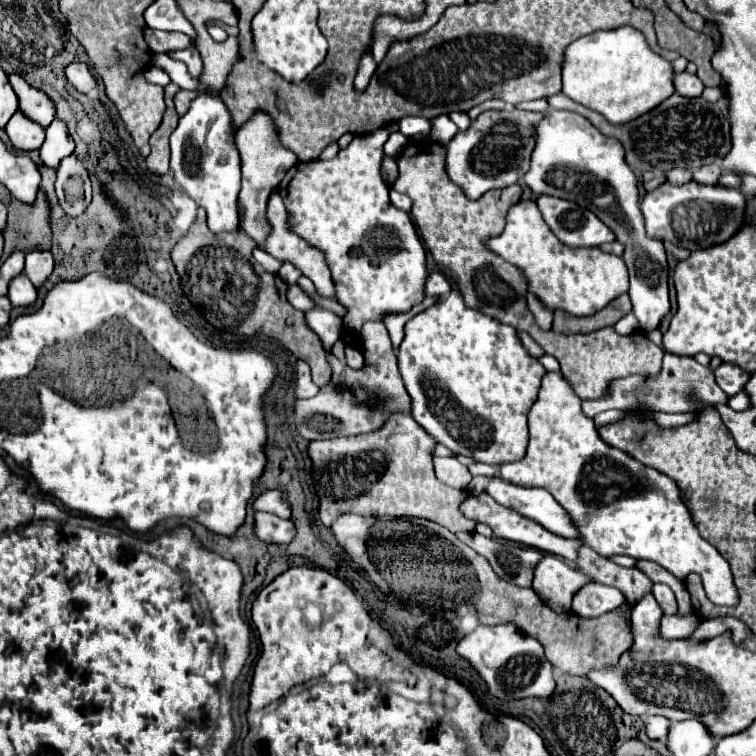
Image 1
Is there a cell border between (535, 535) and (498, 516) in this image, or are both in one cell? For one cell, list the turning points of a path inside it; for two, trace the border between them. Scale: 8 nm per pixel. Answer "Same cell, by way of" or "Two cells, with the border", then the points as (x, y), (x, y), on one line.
Same cell, by way of (527, 534)

